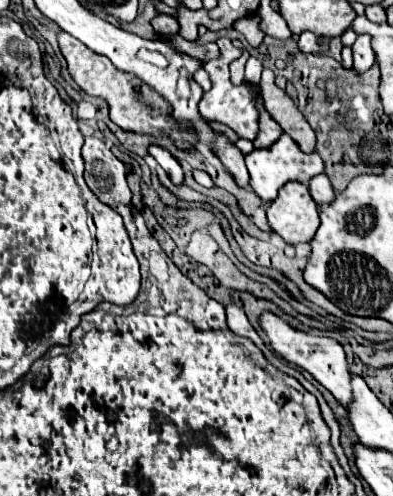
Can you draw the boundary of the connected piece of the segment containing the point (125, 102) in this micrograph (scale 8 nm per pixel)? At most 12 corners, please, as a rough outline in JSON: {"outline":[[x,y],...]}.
{"outline":[[69,33],[59,47],[75,83],[109,103],[137,133],[167,131],[177,147],[198,140],[171,119],[147,83],[117,71]]}

